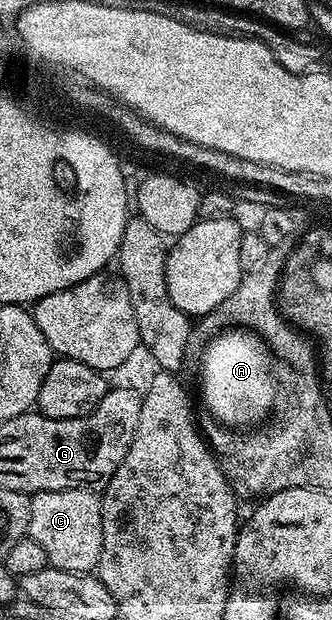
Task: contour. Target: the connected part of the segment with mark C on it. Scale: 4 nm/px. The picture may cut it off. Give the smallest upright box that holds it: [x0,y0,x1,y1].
[29,488,104,573]

